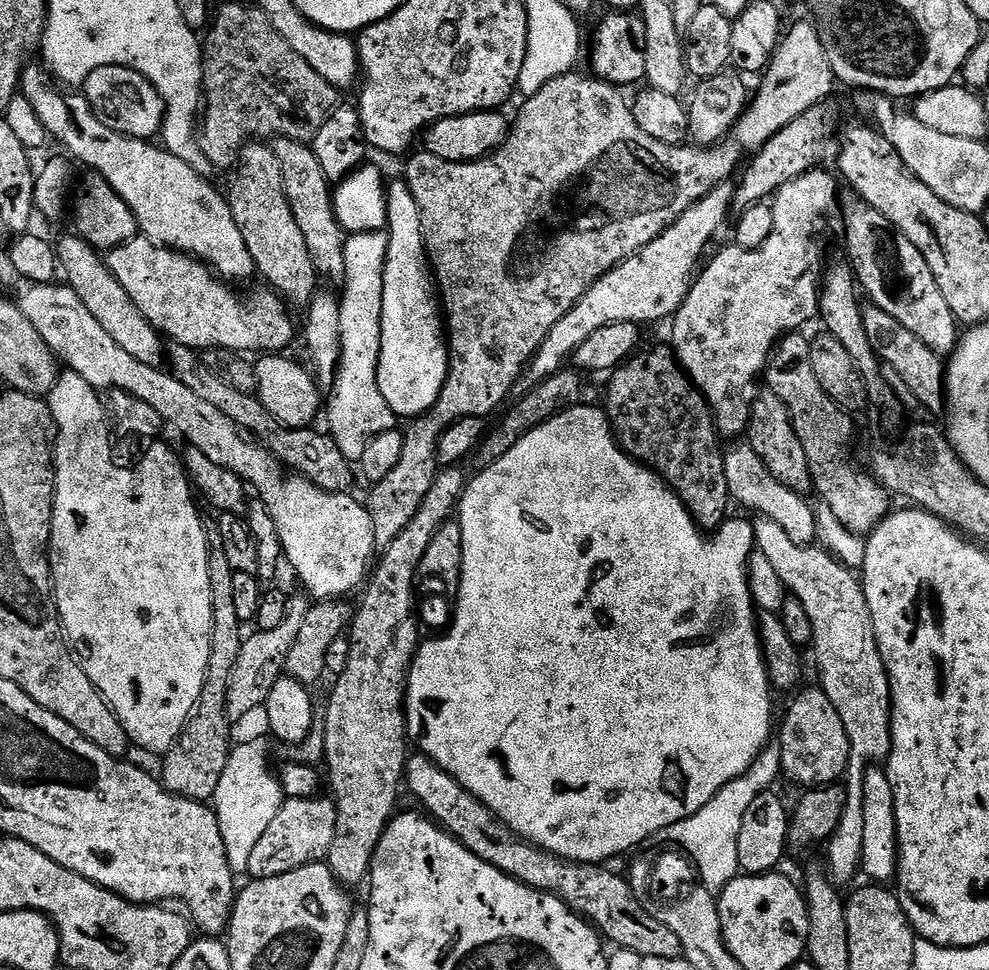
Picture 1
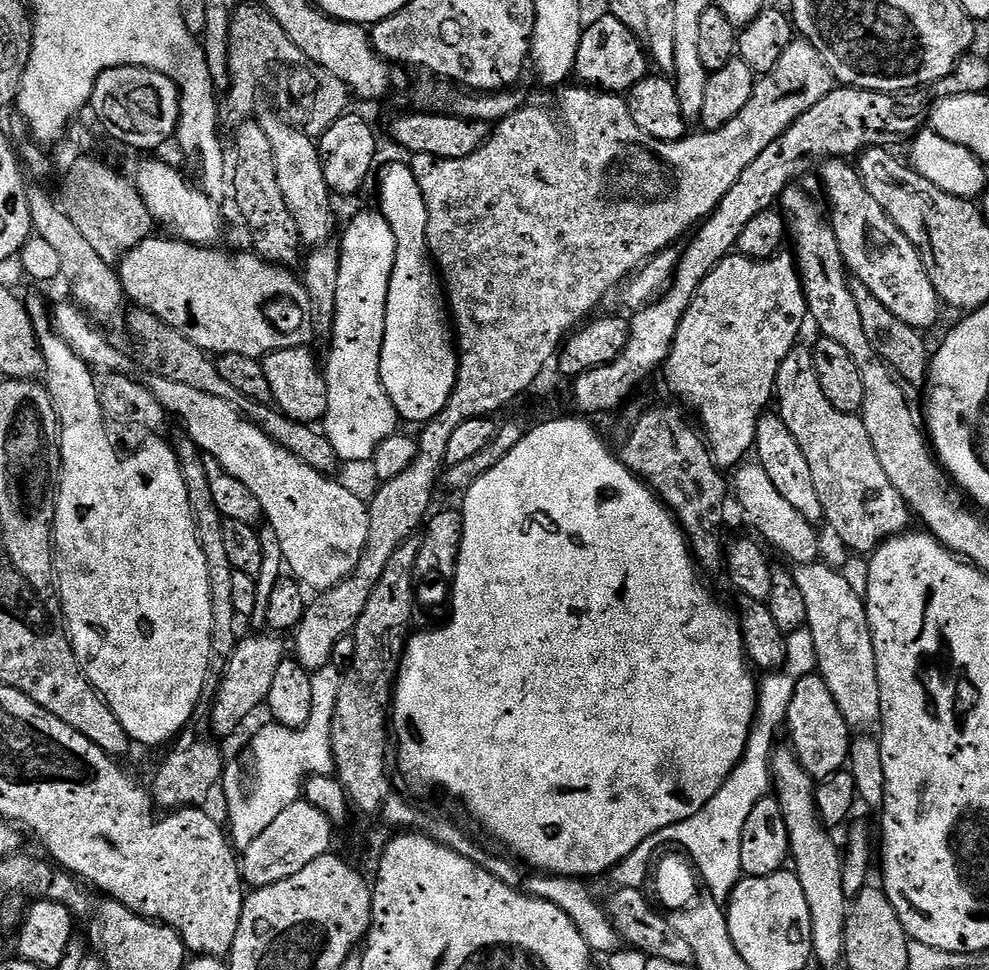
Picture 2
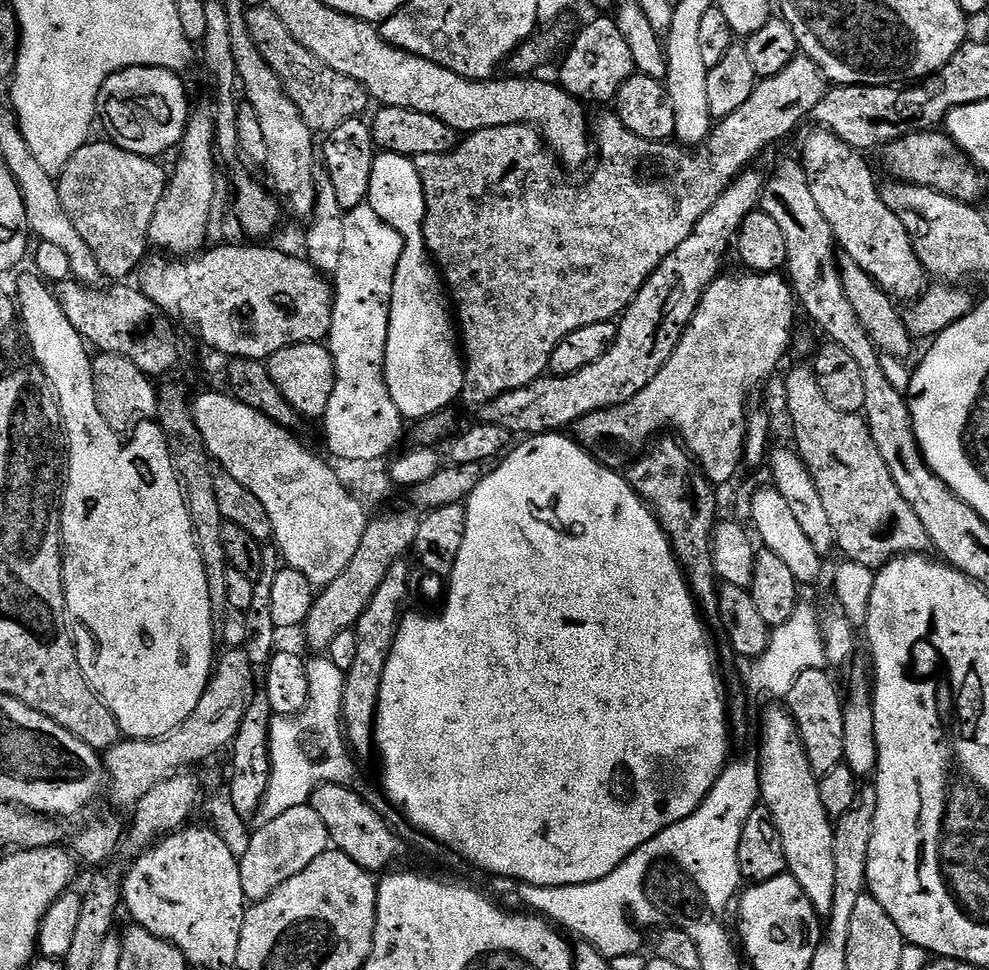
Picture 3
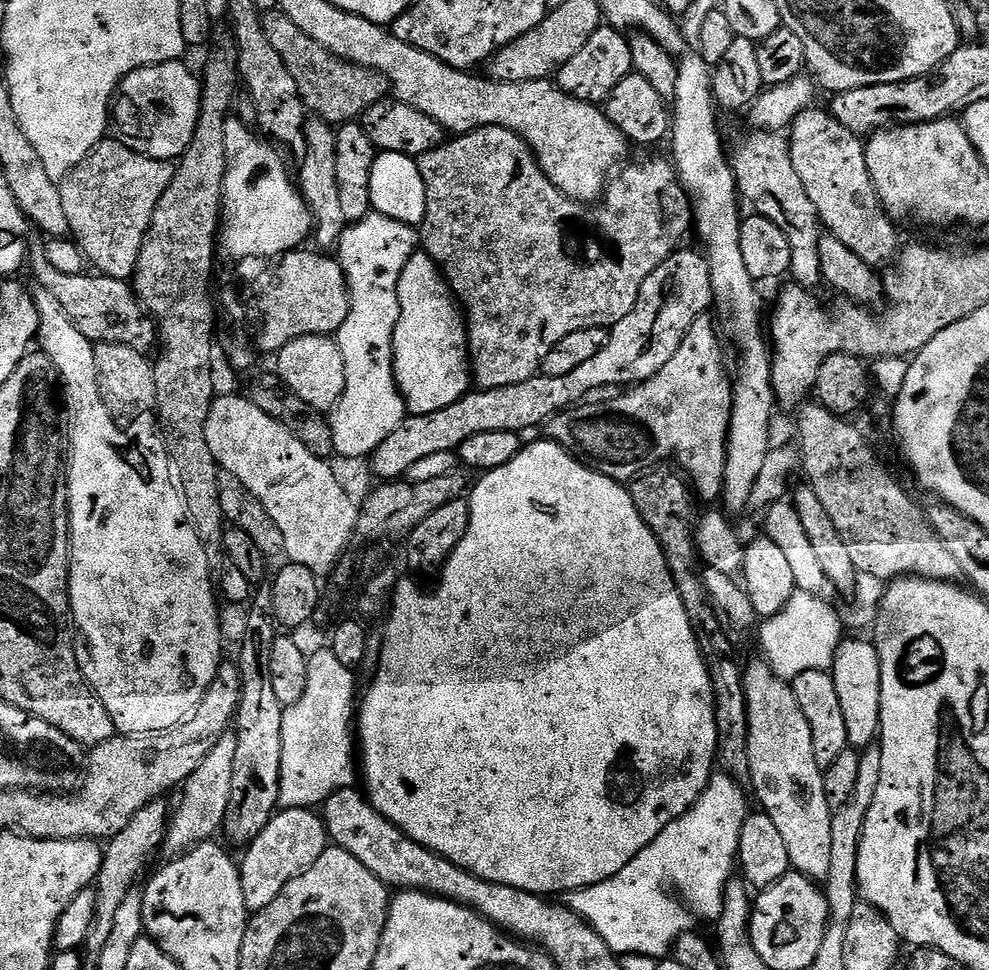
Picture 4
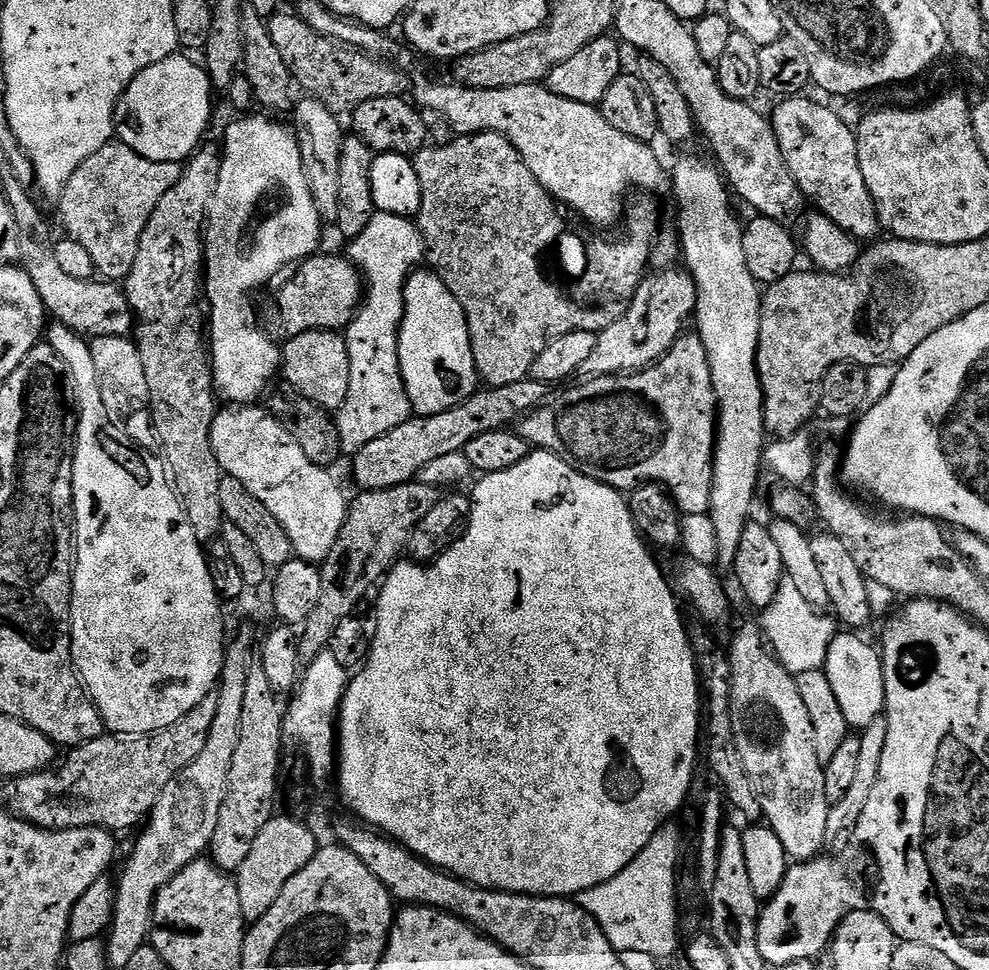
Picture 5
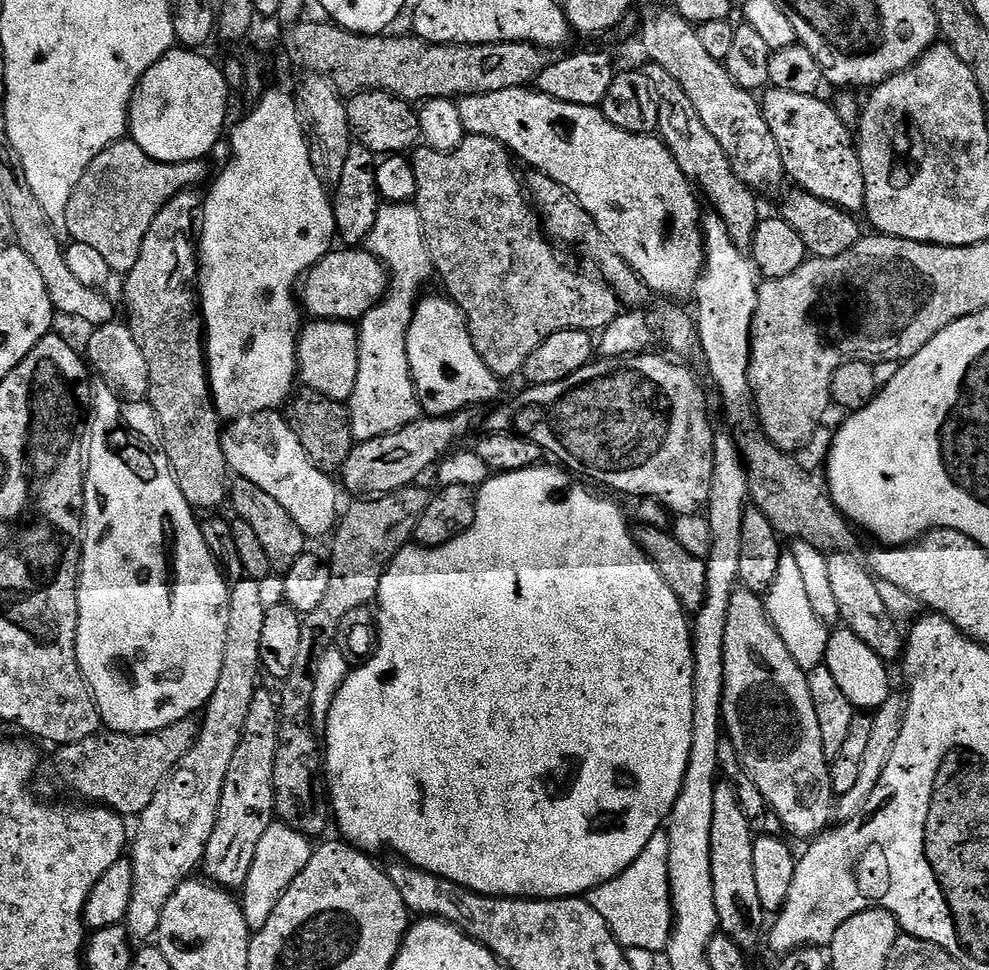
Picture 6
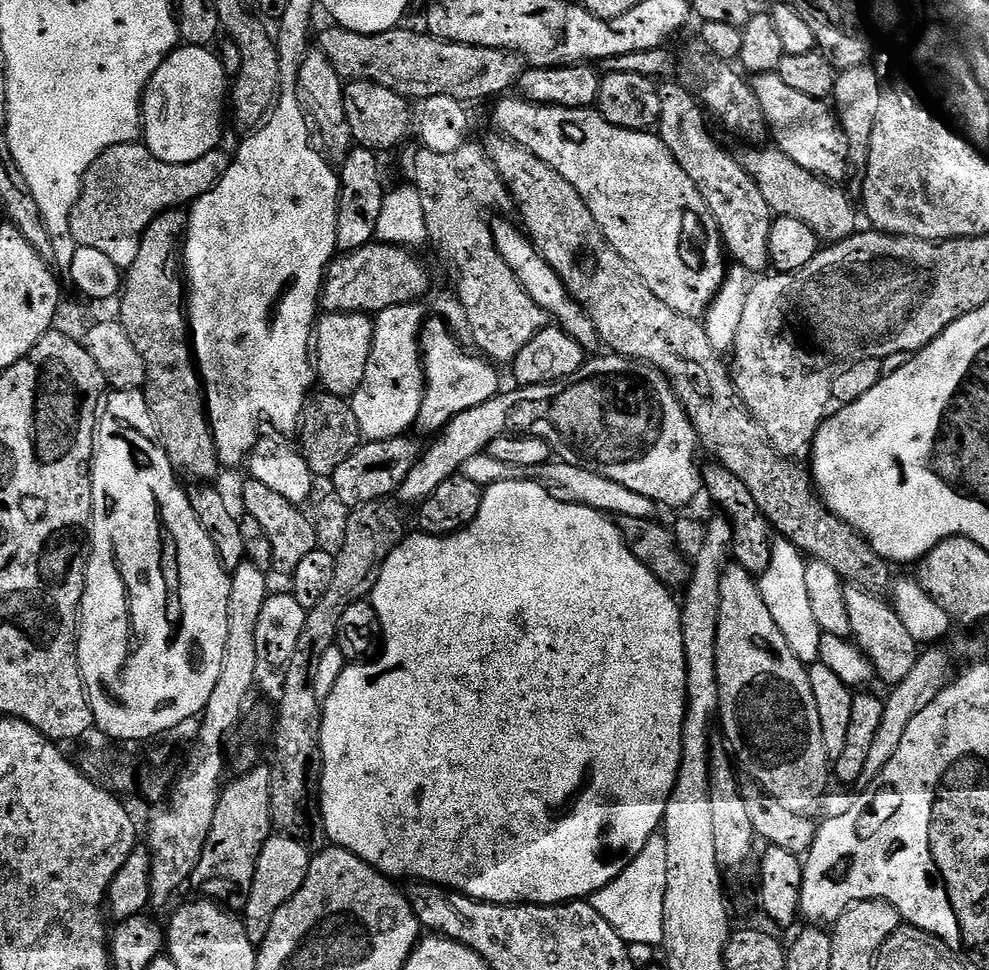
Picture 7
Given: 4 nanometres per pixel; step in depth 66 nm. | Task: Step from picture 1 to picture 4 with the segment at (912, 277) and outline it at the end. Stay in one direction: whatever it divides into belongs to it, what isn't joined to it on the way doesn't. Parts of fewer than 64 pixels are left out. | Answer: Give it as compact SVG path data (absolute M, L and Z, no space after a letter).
M813 106L794 118L790 126L790 147L794 170L798 170L806 194L810 194L814 210L818 210L821 225L850 246L862 262L873 266L891 265L901 244L896 237L897 225L880 201L867 169L865 141L846 130L831 111L824 109L823 112L819 106Z

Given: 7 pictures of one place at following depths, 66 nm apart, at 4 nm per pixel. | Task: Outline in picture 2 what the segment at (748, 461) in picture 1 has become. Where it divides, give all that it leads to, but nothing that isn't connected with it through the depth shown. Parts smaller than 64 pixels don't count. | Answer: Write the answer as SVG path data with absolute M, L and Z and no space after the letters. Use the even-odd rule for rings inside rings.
M748 462L735 469L736 484L734 480L734 496L740 499L740 508L744 516L788 559L793 560L793 565L815 564L821 559L820 536L817 529L782 494L778 494L774 482L766 475L766 470L758 462ZM752 463L752 464L751 464Z

